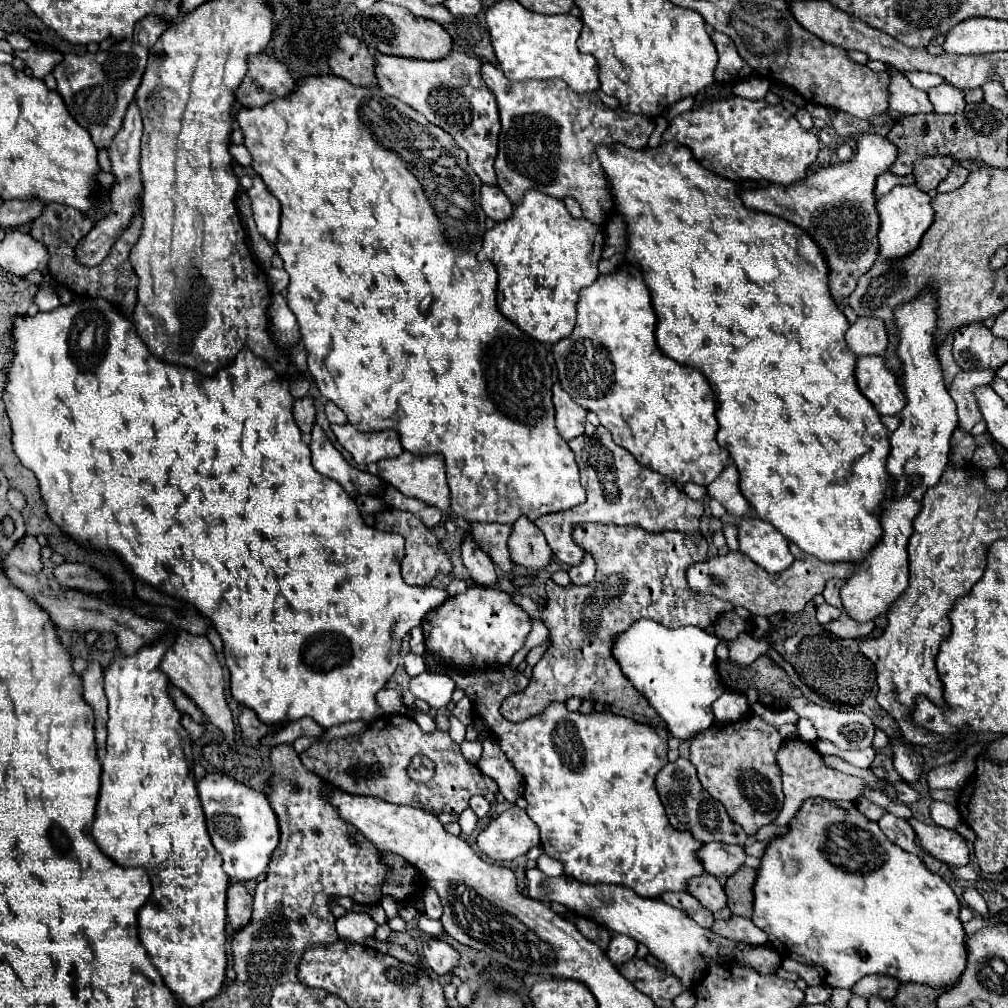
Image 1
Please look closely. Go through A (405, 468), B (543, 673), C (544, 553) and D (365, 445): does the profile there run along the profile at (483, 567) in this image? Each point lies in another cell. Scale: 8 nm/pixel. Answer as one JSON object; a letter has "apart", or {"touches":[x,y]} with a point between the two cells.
{"A":"apart","B":"apart","C":"apart","D":"apart"}

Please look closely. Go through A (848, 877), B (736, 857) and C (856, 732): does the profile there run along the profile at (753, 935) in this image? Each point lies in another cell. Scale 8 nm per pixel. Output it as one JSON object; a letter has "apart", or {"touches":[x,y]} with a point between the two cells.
{"A":{"touches":[760,928]},"B":"apart","C":"apart"}

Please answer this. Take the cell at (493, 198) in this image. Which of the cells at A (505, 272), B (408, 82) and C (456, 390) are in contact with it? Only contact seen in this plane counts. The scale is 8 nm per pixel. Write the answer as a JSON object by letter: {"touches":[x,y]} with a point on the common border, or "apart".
{"A":{"touches":[508,216]},"B":{"touches":[490,184]},"C":{"touches":[480,202]}}

